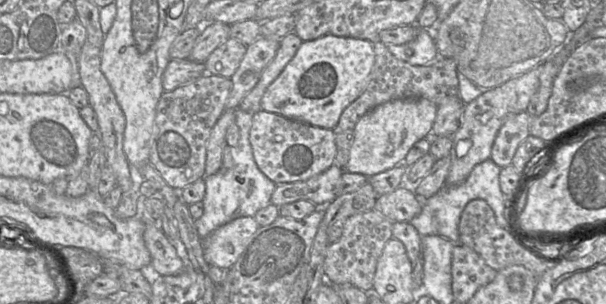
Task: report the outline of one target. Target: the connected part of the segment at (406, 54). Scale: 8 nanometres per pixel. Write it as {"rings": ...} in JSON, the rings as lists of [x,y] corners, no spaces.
{"rings":[[[417,23],[415,26],[418,28],[418,35],[413,41],[402,45],[388,44],[388,50],[397,59],[411,65],[432,65],[440,58],[436,42],[427,29],[419,27]]]}

